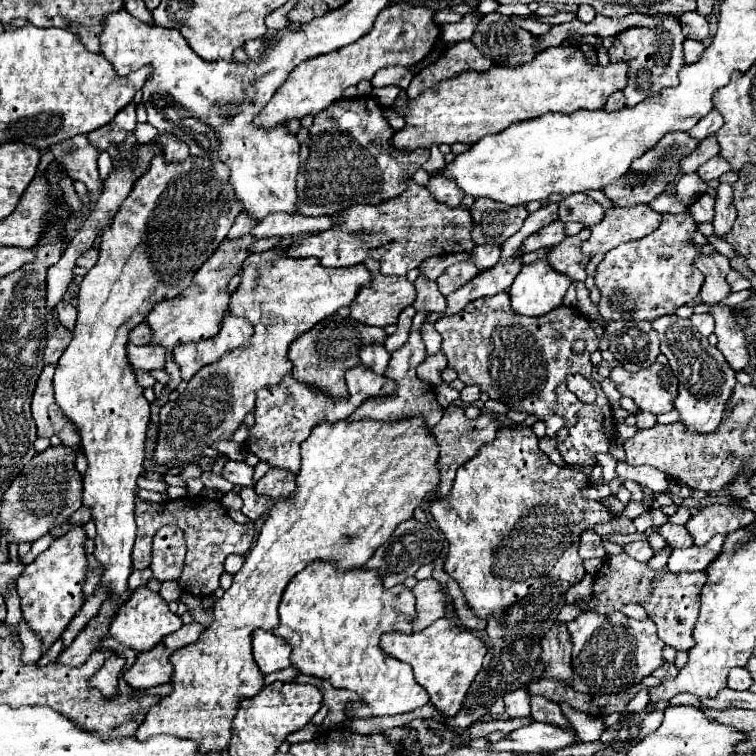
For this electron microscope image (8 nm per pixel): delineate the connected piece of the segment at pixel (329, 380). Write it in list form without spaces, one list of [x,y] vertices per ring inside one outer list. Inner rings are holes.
[[[331,315],[325,321],[317,323],[305,335],[301,335],[295,345],[289,347],[289,359],[293,361],[293,377],[299,383],[307,383],[309,387],[329,395],[329,397],[347,397],[345,387],[345,371],[357,365],[361,349],[375,343],[385,343],[385,331],[353,321],[351,317],[343,319],[339,315]]]

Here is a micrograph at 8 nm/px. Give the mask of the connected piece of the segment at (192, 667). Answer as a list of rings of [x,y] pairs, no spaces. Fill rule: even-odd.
[[[419,417],[401,419],[399,423],[361,419],[353,423],[339,421],[317,425],[317,429],[313,429],[313,433],[301,443],[301,469],[297,473],[295,491],[289,497],[275,501],[271,507],[255,547],[245,555],[243,567],[233,577],[233,585],[213,605],[213,623],[193,645],[181,647],[169,657],[169,663],[173,665],[173,689],[149,709],[135,737],[145,739],[163,731],[195,741],[199,745],[199,753],[221,753],[227,749],[231,739],[231,717],[235,715],[239,701],[253,697],[263,687],[263,673],[251,659],[251,633],[255,629],[271,631],[277,627],[277,605],[287,583],[317,559],[327,561],[341,571],[361,569],[375,549],[383,545],[399,527],[399,523],[411,519],[413,511],[421,507],[425,497],[437,489],[439,477],[435,461],[437,443]]]

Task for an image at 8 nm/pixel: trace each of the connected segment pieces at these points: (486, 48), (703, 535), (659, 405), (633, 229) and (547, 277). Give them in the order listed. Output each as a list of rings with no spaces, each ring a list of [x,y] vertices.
[[[503,13],[483,15],[471,43],[483,57],[499,67],[519,67],[531,63],[535,55],[543,51],[539,47],[539,37],[521,29]]]
[[[709,505],[697,511],[687,521],[687,531],[693,537],[695,545],[705,545],[713,535],[727,535],[741,527],[747,527],[755,521],[755,515],[749,509],[731,507],[731,505]]]
[[[653,363],[637,373],[625,371],[623,367],[613,367],[609,379],[615,383],[617,391],[631,397],[641,411],[667,413],[673,411],[673,401],[677,397],[677,377],[669,365]]]
[[[635,205],[631,209],[607,209],[605,217],[589,227],[591,235],[587,241],[583,241],[583,253],[589,257],[607,253],[621,243],[629,243],[653,233],[659,223],[661,215],[647,205]]]
[[[545,259],[523,265],[509,289],[513,311],[519,315],[545,315],[559,305],[573,281],[557,271]]]

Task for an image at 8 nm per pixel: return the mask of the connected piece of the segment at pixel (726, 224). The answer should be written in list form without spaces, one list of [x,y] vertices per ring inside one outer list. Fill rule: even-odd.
[[[721,183],[717,189],[717,203],[715,203],[715,219],[713,219],[713,227],[715,227],[715,237],[723,237],[731,231],[733,221],[735,221],[735,209],[731,203],[731,185]]]

